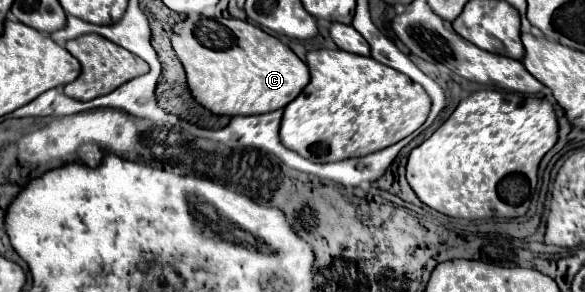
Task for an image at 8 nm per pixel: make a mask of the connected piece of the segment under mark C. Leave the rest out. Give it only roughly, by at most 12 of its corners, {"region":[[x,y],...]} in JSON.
{"region":[[187,16],[171,42],[219,116],[285,108],[303,60],[245,20]]}

